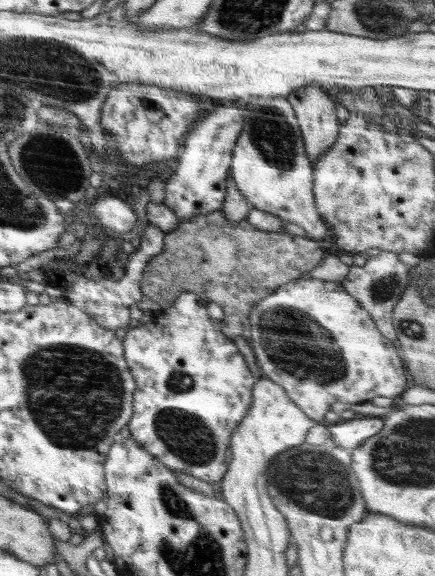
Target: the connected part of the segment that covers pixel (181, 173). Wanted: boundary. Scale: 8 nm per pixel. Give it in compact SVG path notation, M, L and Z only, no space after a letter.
M239 99L233 105L227 107L215 107L209 109L209 113L199 118L189 133L183 140L183 147L179 153L179 160L175 165L174 177L171 177L167 182L165 191L165 199L163 203L168 205L169 209L173 210L179 221L191 220L191 218L209 212L215 212L222 209L222 205L227 191L227 178L230 176L230 167L232 161L232 151L239 133L243 129L243 115L247 109L247 101L249 99Z

